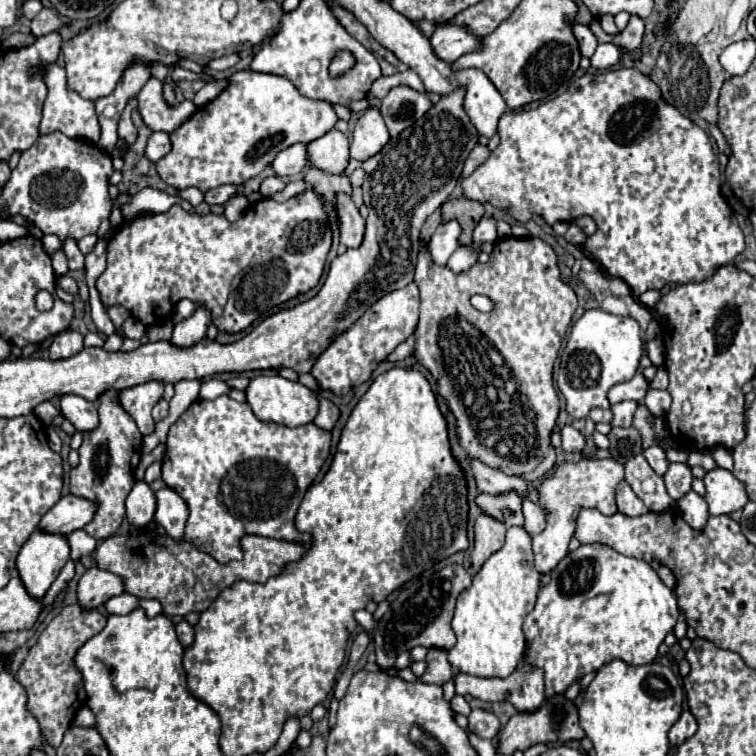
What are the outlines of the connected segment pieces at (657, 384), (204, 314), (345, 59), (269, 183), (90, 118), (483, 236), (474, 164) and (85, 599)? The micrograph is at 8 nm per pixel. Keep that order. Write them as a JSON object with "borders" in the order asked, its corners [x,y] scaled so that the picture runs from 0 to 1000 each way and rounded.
{"borders":[[[[873,484],[869,488],[869,493],[865,501],[858,507],[858,516],[860,515],[874,515],[878,516],[882,513],[885,508],[884,493],[878,484]]],[[[262,403],[259,411],[246,422],[233,427],[230,440],[228,440],[228,451],[235,459],[251,459],[259,456],[262,451],[270,448],[275,430],[280,427],[280,414],[278,409],[272,409],[270,403]]],[[[447,70],[447,75],[442,75],[442,81],[437,83],[437,99],[439,102],[450,102],[452,97],[458,97],[458,91],[463,91],[463,86],[468,86],[468,73],[466,70]]],[[[352,234],[347,242],[344,242],[344,258],[347,261],[360,261],[365,253],[370,253],[376,247],[376,242],[373,242],[373,237],[370,234]]],[[[74,83],[61,86],[61,91],[56,91],[56,104],[61,107],[63,128],[58,134],[58,152],[56,152],[56,160],[53,160],[53,179],[79,173],[79,176],[85,176],[95,184],[108,181],[108,184],[116,184],[116,187],[127,189],[130,181],[132,181],[132,165],[130,165],[130,157],[127,157],[127,149],[124,149],[124,136],[108,131],[103,123],[98,123],[87,115],[87,97]]],[[[648,284],[638,287],[638,292],[627,303],[627,319],[632,319],[632,321],[656,319],[656,290],[653,287],[648,287]]],[[[630,192],[627,197],[624,197],[624,202],[619,205],[619,210],[616,210],[616,216],[614,216],[614,226],[611,226],[611,231],[614,234],[619,234],[622,229],[627,229],[627,224],[632,224],[632,218],[638,218],[646,208],[648,208],[648,194],[646,192]]],[[[130,750],[116,753],[103,771],[103,798],[108,803],[130,803],[140,798],[146,790],[161,784],[164,784],[161,763]]]]}

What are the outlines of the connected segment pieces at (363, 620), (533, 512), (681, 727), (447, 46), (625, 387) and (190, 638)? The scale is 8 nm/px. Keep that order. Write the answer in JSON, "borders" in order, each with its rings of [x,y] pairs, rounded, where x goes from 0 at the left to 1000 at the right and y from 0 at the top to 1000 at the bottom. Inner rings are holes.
{"borders":[[[[476,806],[476,808],[471,808],[471,821],[484,832],[484,835],[492,835],[495,829],[497,829],[497,821],[495,821],[495,816],[492,816],[492,811],[487,811],[484,806]]],[[[696,660],[693,668],[690,668],[690,676],[693,676],[693,687],[696,687],[693,700],[696,700],[701,708],[717,705],[717,700],[722,697],[722,684],[720,684],[717,673],[714,673],[712,668],[706,668],[701,660]]],[[[905,940],[886,964],[886,985],[905,983],[910,975],[915,975],[921,970],[921,964],[923,964],[923,956],[921,956],[918,946],[913,940]]],[[[582,33],[571,44],[569,57],[577,73],[593,83],[601,83],[614,70],[638,67],[638,49],[622,44],[614,33]]],[[[844,491],[833,504],[825,504],[825,507],[817,507],[807,515],[804,520],[804,528],[807,533],[820,533],[820,530],[849,530],[854,525],[854,517],[857,517],[857,504],[854,499]]],[[[238,821],[238,824],[233,827],[233,840],[235,840],[235,845],[238,845],[238,851],[241,851],[243,856],[251,856],[251,853],[257,851],[257,829],[249,827],[246,821]]]]}

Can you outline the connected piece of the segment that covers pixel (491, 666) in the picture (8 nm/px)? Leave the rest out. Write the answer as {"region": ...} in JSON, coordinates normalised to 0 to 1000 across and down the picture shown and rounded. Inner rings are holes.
{"region":[[[675,697],[669,705],[669,718],[661,729],[656,729],[638,753],[627,761],[624,774],[606,787],[598,832],[603,837],[603,853],[593,861],[593,874],[601,885],[630,893],[630,896],[672,896],[683,882],[685,874],[693,869],[696,843],[690,837],[690,824],[696,813],[706,806],[709,787],[714,779],[714,758],[706,753],[704,737],[704,710],[690,697]]]}

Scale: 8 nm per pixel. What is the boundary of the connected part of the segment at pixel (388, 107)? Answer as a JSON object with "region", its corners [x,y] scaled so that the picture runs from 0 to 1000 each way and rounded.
{"region":[[[526,112],[519,115],[516,123],[505,131],[503,149],[513,165],[516,179],[524,181],[537,168],[542,168],[550,157],[556,157],[569,142],[571,134],[563,128],[563,123],[556,123],[537,112]]]}

